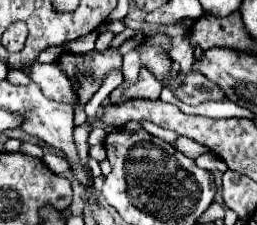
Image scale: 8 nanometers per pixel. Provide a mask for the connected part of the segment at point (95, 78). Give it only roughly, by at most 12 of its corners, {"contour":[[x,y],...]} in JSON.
{"contour":[[116,49],[64,55],[68,77],[82,79],[80,105],[98,91],[110,69],[120,69]]}

